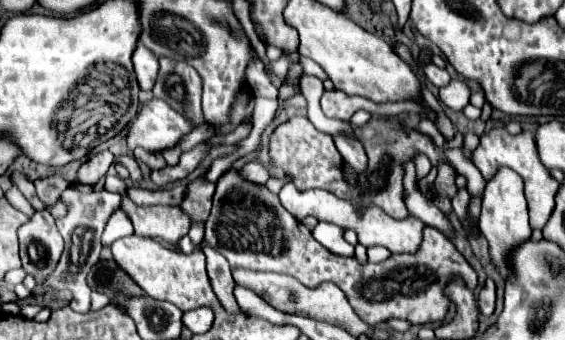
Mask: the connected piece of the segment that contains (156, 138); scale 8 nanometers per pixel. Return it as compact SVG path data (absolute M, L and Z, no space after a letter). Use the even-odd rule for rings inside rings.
M152 99L142 105L138 117L128 131L128 149L142 147L150 153L162 153L180 143L184 135L194 129L192 121L182 113L176 113L168 103Z

